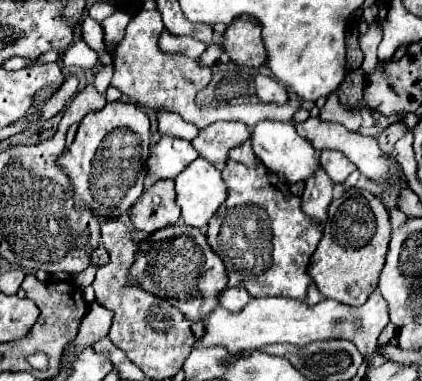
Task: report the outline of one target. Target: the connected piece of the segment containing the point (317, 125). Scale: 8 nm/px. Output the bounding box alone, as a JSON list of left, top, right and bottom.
[292,118,388,186]

